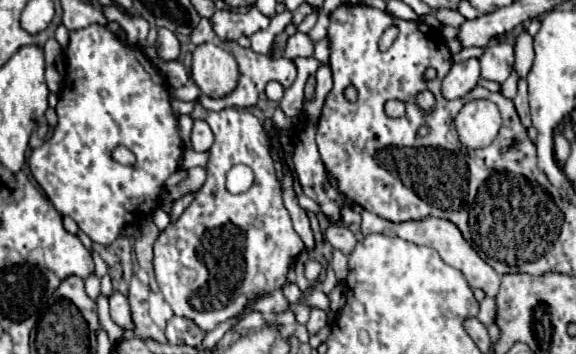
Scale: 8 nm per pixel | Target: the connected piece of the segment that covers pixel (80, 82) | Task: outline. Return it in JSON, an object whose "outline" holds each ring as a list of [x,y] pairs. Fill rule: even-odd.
{"outline":[[[100,24],[70,32],[66,64],[64,86],[54,108],[58,124],[52,128],[44,144],[30,152],[30,172],[62,216],[70,216],[78,228],[92,238],[92,242],[112,244],[126,224],[148,216],[158,206],[166,178],[180,166],[184,146],[178,118],[172,112],[167,85],[158,68],[142,50],[120,42],[118,36],[104,30]],[[116,144],[124,144],[132,150],[136,156],[134,166],[120,166],[112,160],[110,152]]]}

